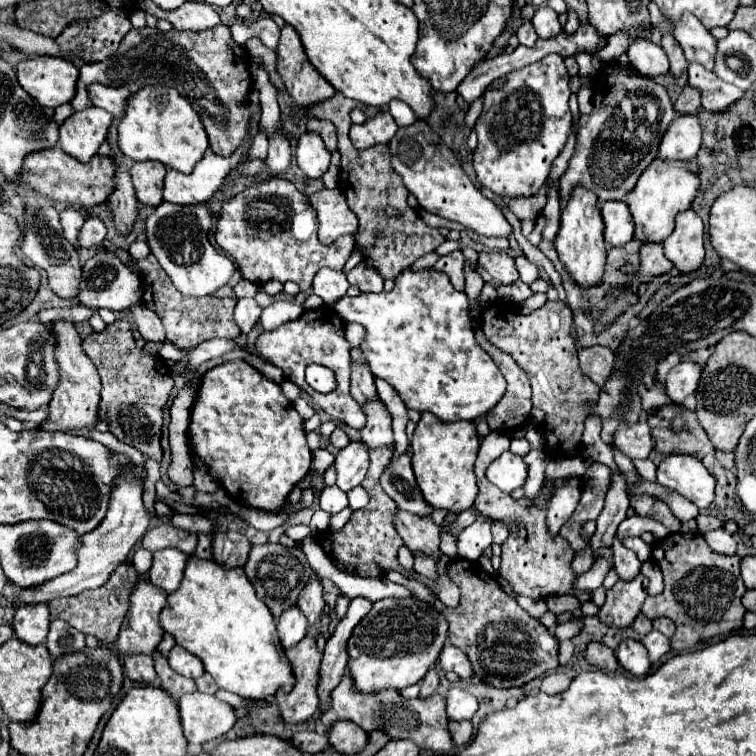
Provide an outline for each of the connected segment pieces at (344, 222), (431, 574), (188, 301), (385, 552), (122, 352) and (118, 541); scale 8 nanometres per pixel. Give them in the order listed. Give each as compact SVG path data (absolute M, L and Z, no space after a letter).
M320 190L310 196L310 204L318 212L318 240L322 244L332 244L342 234L354 234L358 228L358 218L346 206L342 190Z
M414 554L414 570L418 574L422 574L426 580L436 582L438 578L438 570L436 570L436 562L430 562L430 558L426 558L424 554Z
M118 248L116 254L120 258L124 258L128 264L134 264L142 276L144 282L144 296L142 296L142 304L150 306L164 322L166 328L166 338L178 346L178 348L194 348L204 340L210 338L230 338L234 340L240 334L238 324L234 322L234 306L238 298L190 298L180 294L174 284L170 282L170 278L166 278L166 272L162 270L162 266L158 266L158 260L154 258L154 254L148 254L148 258L136 260L130 256L128 250Z
M392 446L386 450L370 450L370 468L364 478L361 486L364 487L370 495L370 502L366 508L360 508L352 514L348 524L342 530L326 530L318 536L318 544L322 550L336 562L344 564L346 574L358 574L358 576L380 576L390 570L396 570L404 574L402 566L396 560L396 552L402 546L402 538L396 532L394 526L394 516L396 516L396 502L384 492L380 484L380 476L390 464L390 454Z
M122 318L106 326L102 332L90 334L82 342L84 352L96 364L102 378L100 420L110 424L110 432L130 446L136 446L144 456L160 462L160 434L162 434L162 406L172 392L172 376L166 362L158 354L142 354L132 338L132 324Z
M116 478L114 480L114 488L110 492L110 502L108 502L108 512L106 518L102 520L102 524L98 528L94 528L92 532L82 536L82 548L78 550L78 566L74 570L70 570L70 574L58 576L42 586L36 588L34 594L30 592L22 592L16 602L18 606L22 604L40 604L40 602L50 602L52 598L58 596L74 596L80 594L84 590L90 588L98 588L106 582L106 578L110 576L110 572L114 572L114 568L122 562L126 562L126 556L130 552L130 548L144 536L146 528L150 526L150 512L144 506L144 484L140 478Z

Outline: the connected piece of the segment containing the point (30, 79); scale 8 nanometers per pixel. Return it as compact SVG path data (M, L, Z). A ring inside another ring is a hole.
M54 56L26 58L18 64L20 86L42 106L58 108L74 98L78 66Z

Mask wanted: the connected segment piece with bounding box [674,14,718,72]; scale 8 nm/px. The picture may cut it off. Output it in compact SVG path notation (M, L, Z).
M686 14L682 22L674 24L674 38L682 46L688 62L698 62L710 72L714 70L718 42L694 14Z

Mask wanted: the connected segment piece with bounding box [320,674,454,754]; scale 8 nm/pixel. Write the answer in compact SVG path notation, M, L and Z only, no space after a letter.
M346 674L332 692L330 710L326 714L322 714L320 720L328 728L338 720L354 720L360 728L366 728L368 732L372 732L374 728L380 728L380 730L386 730L386 734L390 734L394 740L396 738L412 740L418 748L450 754L454 750L454 742L452 742L450 730L448 730L448 718L446 718L444 708L446 708L444 696L440 696L438 692L434 692L426 700L420 700L420 698L402 700L398 690L382 690L382 694L374 694L374 696L354 694L354 686L350 682L350 676Z

